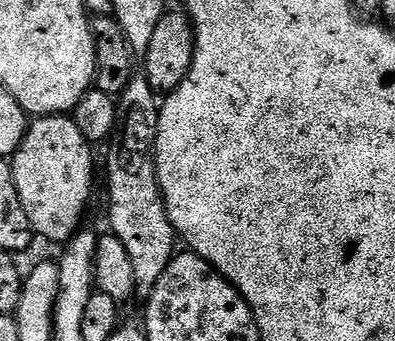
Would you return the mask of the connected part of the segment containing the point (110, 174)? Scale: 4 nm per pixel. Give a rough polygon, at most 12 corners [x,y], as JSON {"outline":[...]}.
{"outline":[[146,75],[117,97],[110,231],[140,297],[176,255],[155,165],[161,100]]}

